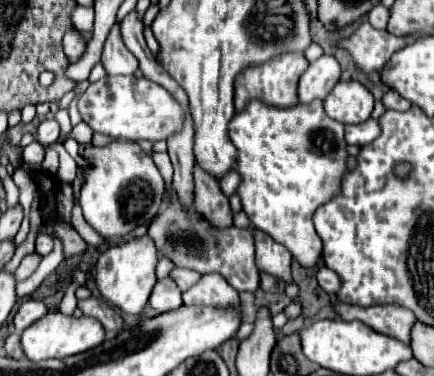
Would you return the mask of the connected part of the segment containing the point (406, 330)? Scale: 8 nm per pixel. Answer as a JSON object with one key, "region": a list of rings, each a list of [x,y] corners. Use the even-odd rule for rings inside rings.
{"region":[[[335,303],[335,311],[341,315],[345,321],[363,321],[371,329],[395,337],[403,341],[405,345],[411,343],[411,329],[417,323],[413,313],[409,309],[403,309],[399,305],[373,305],[373,307],[357,307],[357,305],[345,305],[345,303]]]}

